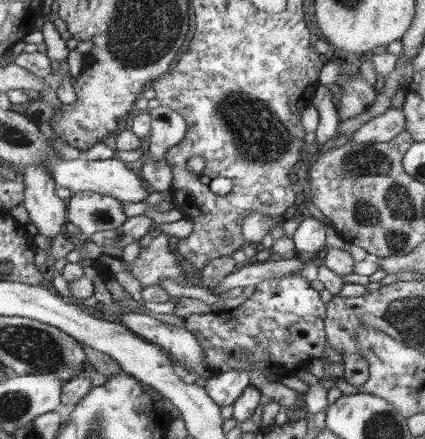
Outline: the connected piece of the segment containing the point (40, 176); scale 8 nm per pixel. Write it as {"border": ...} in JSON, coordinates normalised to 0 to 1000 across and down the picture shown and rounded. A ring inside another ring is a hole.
{"border":[[[56,378],[45,392],[47,408],[56,417],[56,460],[52,467],[68,485],[71,503],[89,522],[89,533],[125,547],[136,531],[146,531],[155,506],[155,458],[129,444],[132,419],[104,378]]]}

